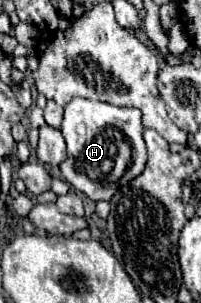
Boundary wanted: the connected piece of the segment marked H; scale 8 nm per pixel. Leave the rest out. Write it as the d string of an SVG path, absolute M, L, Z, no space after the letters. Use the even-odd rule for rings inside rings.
M72 99L64 107L60 131L66 139L66 159L58 165L62 177L92 201L110 201L112 195L146 165L146 145L142 139L142 115L134 107L112 107L110 103ZM120 157L120 165L116 163Z

